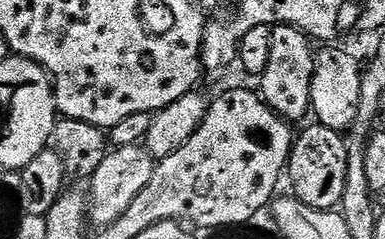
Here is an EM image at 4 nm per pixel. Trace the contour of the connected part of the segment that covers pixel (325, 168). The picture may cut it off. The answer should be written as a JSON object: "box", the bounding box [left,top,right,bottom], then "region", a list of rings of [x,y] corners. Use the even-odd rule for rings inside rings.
{"box":[288,124,348,210],"region":[[[311,124],[307,130],[297,131],[288,163],[288,182],[290,178],[293,197],[317,210],[338,210],[341,207],[348,181],[346,141],[339,131],[327,126]]]}

